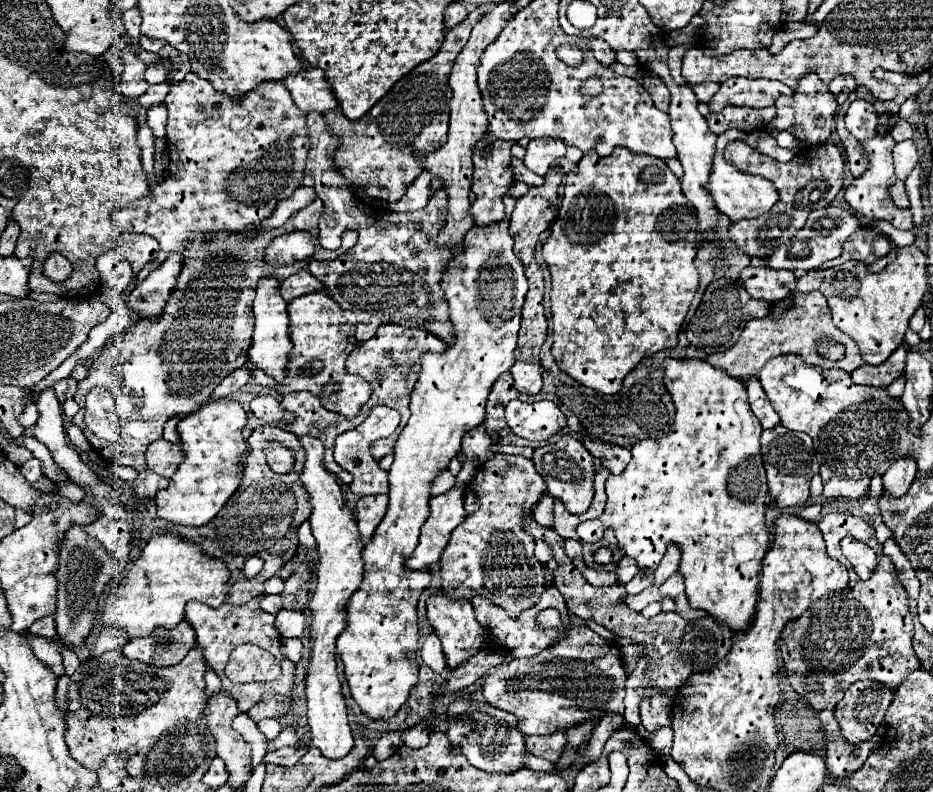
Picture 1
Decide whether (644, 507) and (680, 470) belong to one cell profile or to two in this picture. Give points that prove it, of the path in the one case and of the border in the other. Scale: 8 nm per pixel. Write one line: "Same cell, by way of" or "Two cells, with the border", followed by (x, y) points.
Same cell, by way of (657, 485)

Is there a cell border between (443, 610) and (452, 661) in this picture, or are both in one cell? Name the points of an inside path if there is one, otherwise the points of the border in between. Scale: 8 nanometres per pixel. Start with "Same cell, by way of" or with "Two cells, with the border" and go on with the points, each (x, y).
Same cell, by way of (443, 622), (452, 635)

